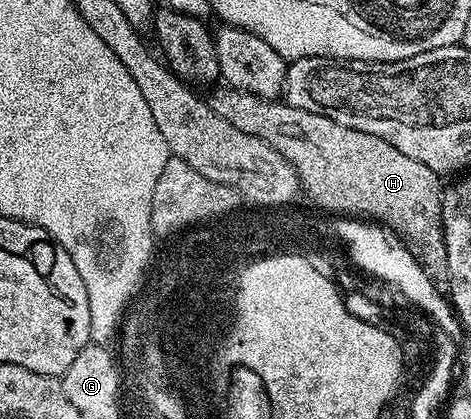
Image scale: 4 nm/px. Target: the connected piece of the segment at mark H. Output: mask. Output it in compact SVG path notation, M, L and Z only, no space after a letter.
M218 85L214 89L208 95L212 113L224 117L228 125L236 125L236 129L244 129L244 133L252 133L252 137L272 145L276 153L293 165L294 172L306 181L320 203L340 211L362 211L371 224L393 232L410 250L420 269L424 269L432 285L440 292L449 292L446 227L442 224L444 183L428 165L412 161L396 145L388 145L388 141L380 141L372 133L348 129L348 125L340 125L320 113L308 113L308 109L296 109L278 99L256 97L235 87Z

